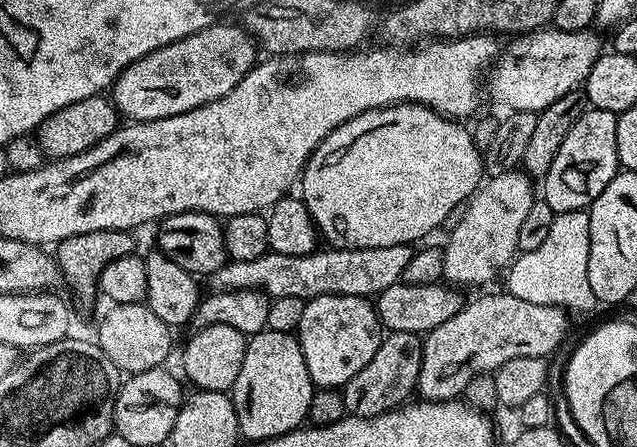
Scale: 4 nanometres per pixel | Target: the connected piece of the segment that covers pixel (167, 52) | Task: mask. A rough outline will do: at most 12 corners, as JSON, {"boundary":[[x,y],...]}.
{"boundary":[[210,24],[119,73],[131,122],[220,100],[256,67],[247,38]]}

